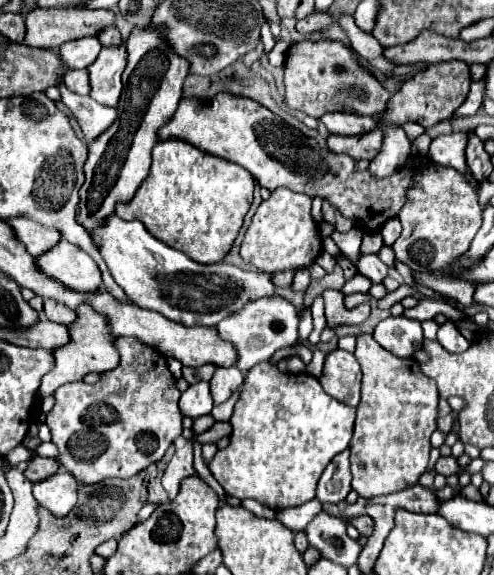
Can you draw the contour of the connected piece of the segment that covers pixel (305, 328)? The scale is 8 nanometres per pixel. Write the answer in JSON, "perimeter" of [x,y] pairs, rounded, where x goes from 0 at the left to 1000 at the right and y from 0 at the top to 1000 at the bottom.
{"perimeter":[[[613,536],[613,550],[609,550],[609,563],[605,563],[605,591],[609,595],[621,591],[621,584],[630,581],[630,570],[634,570],[634,563],[630,563],[630,543],[621,536]]]}

